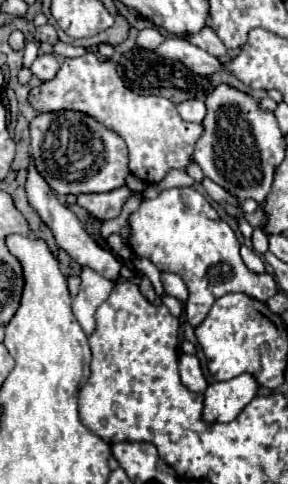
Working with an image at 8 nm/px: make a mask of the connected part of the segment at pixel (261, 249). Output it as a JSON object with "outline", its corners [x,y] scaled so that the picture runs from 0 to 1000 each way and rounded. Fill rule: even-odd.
{"outline":[[[896,467],[875,479],[875,508],[882,508],[882,517],[896,525],[917,525],[931,517],[931,492],[924,492],[924,483]]]}

